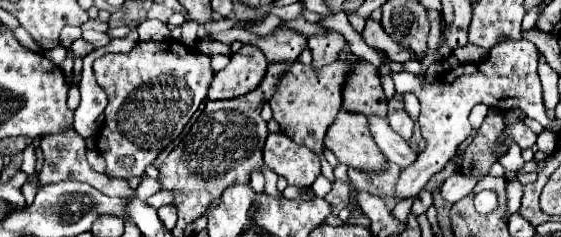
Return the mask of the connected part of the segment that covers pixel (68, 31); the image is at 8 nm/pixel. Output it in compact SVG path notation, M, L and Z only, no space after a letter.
M65 26L61 30L61 46L67 48L73 40L77 40L81 36L81 28L73 28L73 26Z

